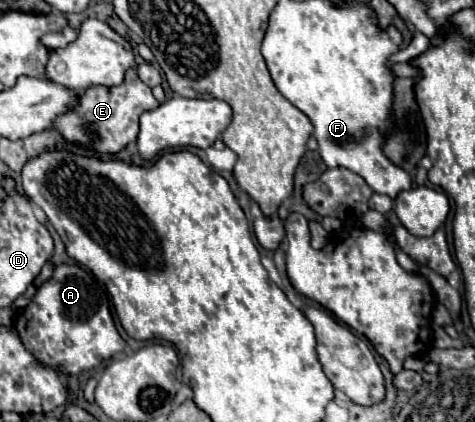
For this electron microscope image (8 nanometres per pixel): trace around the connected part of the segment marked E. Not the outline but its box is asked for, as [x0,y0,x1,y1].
[55,69,159,153]

